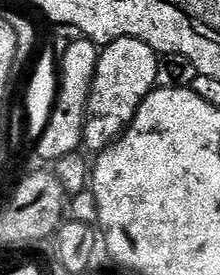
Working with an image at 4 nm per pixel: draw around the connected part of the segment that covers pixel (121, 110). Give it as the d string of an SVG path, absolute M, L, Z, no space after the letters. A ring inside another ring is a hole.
M119 38L116 42L107 43L99 55L92 91L88 97L88 116L84 120L83 145L89 146L92 152L111 146L135 120L146 96L157 89L158 55L142 40Z

